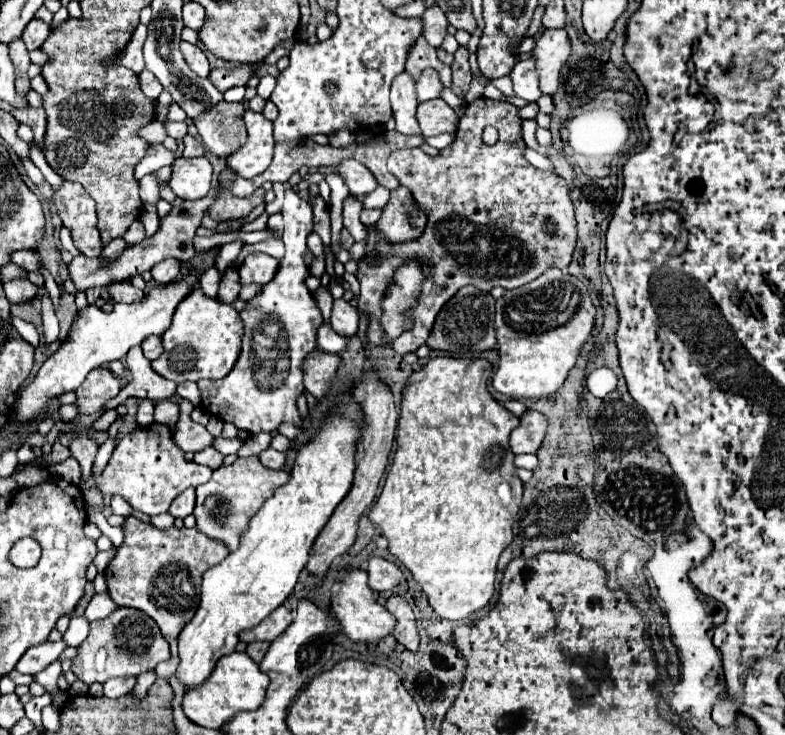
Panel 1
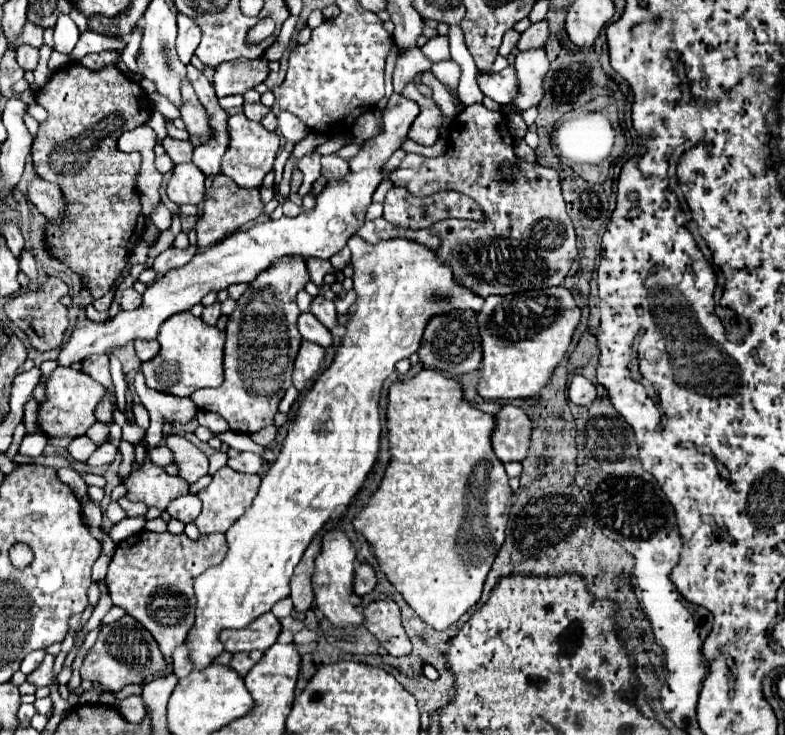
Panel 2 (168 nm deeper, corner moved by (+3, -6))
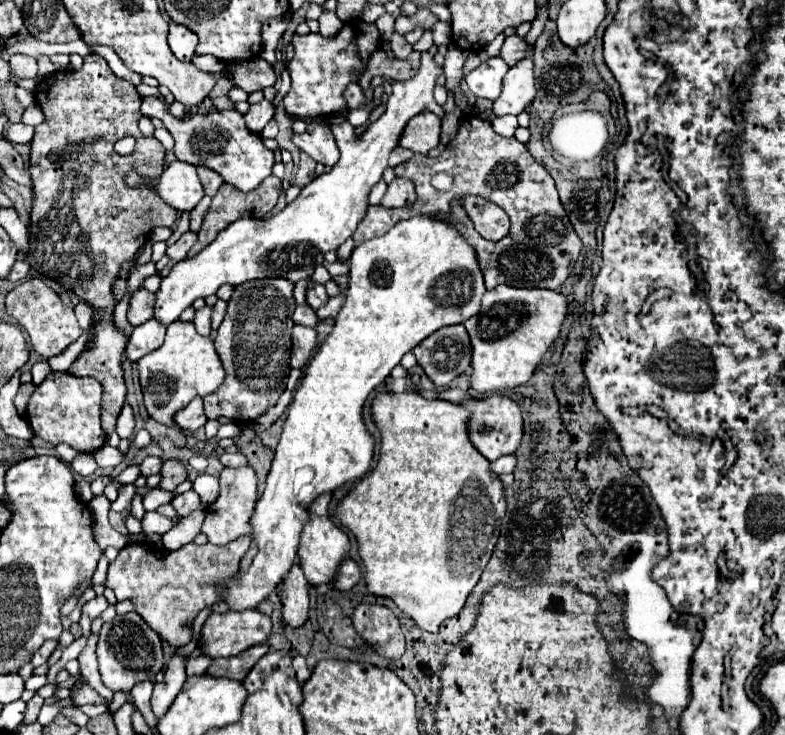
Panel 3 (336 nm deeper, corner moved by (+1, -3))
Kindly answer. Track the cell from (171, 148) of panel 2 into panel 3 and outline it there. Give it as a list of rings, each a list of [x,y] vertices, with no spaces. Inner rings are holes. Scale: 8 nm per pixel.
[[[148,96],[142,100],[142,114],[148,118],[160,118],[164,122],[164,126],[176,140],[174,154],[180,162],[188,162],[192,166],[206,166],[218,172],[226,184],[232,184],[242,192],[258,188],[258,184],[272,172],[274,152],[262,144],[262,136],[252,134],[246,128],[244,116],[236,110],[214,110],[208,114],[188,112],[184,118],[176,118],[164,108],[164,104],[156,96]]]

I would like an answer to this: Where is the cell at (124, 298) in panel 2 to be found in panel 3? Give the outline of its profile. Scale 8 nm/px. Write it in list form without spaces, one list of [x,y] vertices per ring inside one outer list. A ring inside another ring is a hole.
[[[138,290],[130,300],[128,322],[132,326],[140,326],[146,320],[150,320],[152,316],[154,316],[154,294],[148,290]]]

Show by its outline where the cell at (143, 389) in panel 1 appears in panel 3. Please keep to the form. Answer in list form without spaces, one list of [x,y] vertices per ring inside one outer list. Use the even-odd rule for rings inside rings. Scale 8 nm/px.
[[[194,398],[182,412],[176,412],[176,424],[190,428],[190,430],[198,430],[206,424],[206,416],[204,416],[204,408],[202,408],[202,398]]]

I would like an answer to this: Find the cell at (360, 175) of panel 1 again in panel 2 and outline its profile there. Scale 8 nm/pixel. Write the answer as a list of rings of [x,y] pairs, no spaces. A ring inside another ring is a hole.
[[[324,155],[322,157],[322,177],[330,183],[330,181],[338,181],[338,179],[344,179],[348,175],[350,167],[348,167],[348,161],[340,159],[338,155]]]

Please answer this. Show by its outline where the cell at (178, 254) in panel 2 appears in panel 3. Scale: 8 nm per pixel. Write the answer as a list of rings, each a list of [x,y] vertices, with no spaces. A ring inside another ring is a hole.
[[[186,232],[174,246],[170,246],[168,250],[166,250],[166,254],[172,258],[172,260],[176,260],[176,262],[180,262],[180,260],[184,260],[186,258],[186,252],[192,248],[192,244],[196,242],[196,232]]]

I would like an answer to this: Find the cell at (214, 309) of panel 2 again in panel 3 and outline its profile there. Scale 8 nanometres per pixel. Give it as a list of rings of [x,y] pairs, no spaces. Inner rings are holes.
[[[204,306],[202,310],[196,312],[194,316],[194,326],[196,332],[202,336],[210,336],[210,316],[212,316],[212,306]]]

